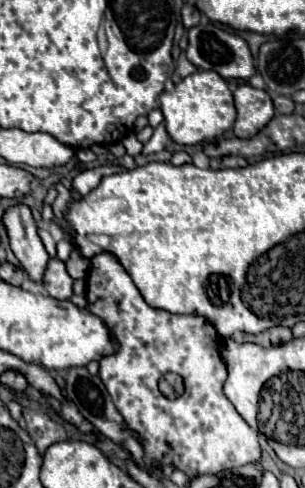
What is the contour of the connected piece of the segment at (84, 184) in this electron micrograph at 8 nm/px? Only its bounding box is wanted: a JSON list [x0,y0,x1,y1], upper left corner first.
[73,165,125,195]

